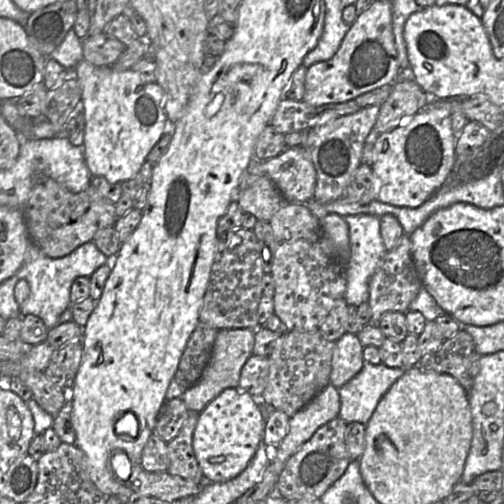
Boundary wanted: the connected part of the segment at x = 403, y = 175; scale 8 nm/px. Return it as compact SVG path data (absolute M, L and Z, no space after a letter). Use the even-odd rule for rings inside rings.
M427 106L401 126L380 134L373 145L375 156L371 169L378 182L377 199L397 207L419 207L444 185L453 167L456 157L456 137L452 130L451 113L443 107ZM385 141L389 143L387 152L383 151Z

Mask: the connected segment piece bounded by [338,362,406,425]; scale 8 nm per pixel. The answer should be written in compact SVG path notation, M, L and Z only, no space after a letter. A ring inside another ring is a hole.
M364 362L361 371L338 388L340 411L338 417L346 423L351 421L367 424L380 399L401 377L406 367L391 368L383 363Z

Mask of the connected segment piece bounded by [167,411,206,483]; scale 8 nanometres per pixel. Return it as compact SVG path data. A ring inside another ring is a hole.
M190 411L178 435L167 443L169 467L167 473L195 483L204 483L204 475L193 451L193 434L199 414Z

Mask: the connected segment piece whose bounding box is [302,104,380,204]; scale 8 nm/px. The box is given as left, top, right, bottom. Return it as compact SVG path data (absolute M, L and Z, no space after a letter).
M380 105L361 108L356 113L336 118L324 125L307 130L304 147L310 154L316 170L313 199L321 204L334 202L345 195L353 173L361 165L366 137L374 127Z

